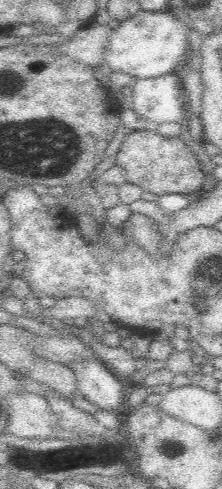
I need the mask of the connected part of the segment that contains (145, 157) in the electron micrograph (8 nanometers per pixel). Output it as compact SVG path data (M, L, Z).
M131 130L115 152L116 164L123 167L128 183L139 185L154 195L166 193L196 193L204 187L206 170L190 149L190 141L184 133L175 137L163 137L153 130Z

